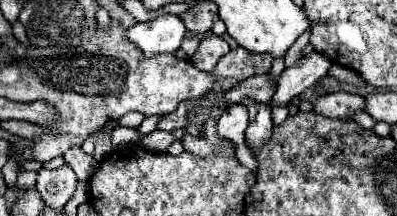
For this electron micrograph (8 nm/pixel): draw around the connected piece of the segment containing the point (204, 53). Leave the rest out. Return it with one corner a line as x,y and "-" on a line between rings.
215,34
205,36
205,38
201,40
197,52
191,56
191,64
193,64
195,68
203,70
203,72
211,72
211,70
217,66
219,58
225,56
229,50
231,50
229,44
227,44
221,36
215,36

